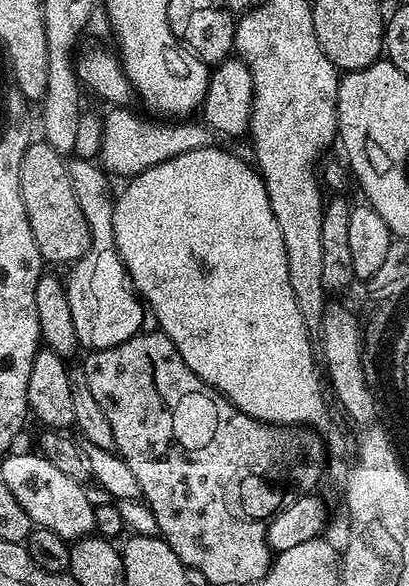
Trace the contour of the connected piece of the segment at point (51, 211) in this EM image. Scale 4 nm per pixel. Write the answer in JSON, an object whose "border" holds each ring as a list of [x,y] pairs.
{"border":[[[31,141],[22,156],[22,168],[18,168],[18,180],[22,192],[22,204],[26,204],[26,216],[30,220],[30,232],[34,232],[34,244],[38,244],[40,257],[48,264],[52,262],[76,263],[86,253],[91,243],[91,236],[86,217],[83,216],[78,206],[78,197],[74,196],[65,155],[55,151],[46,141]]]}

